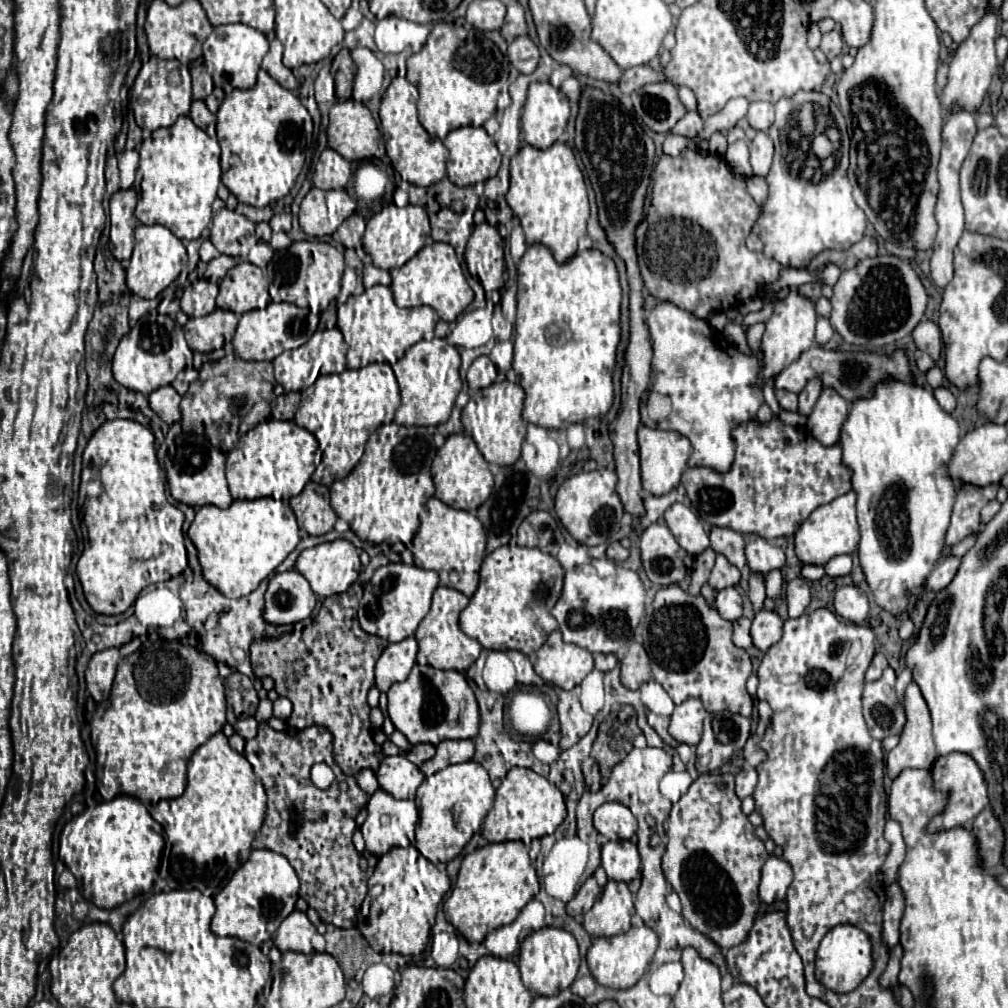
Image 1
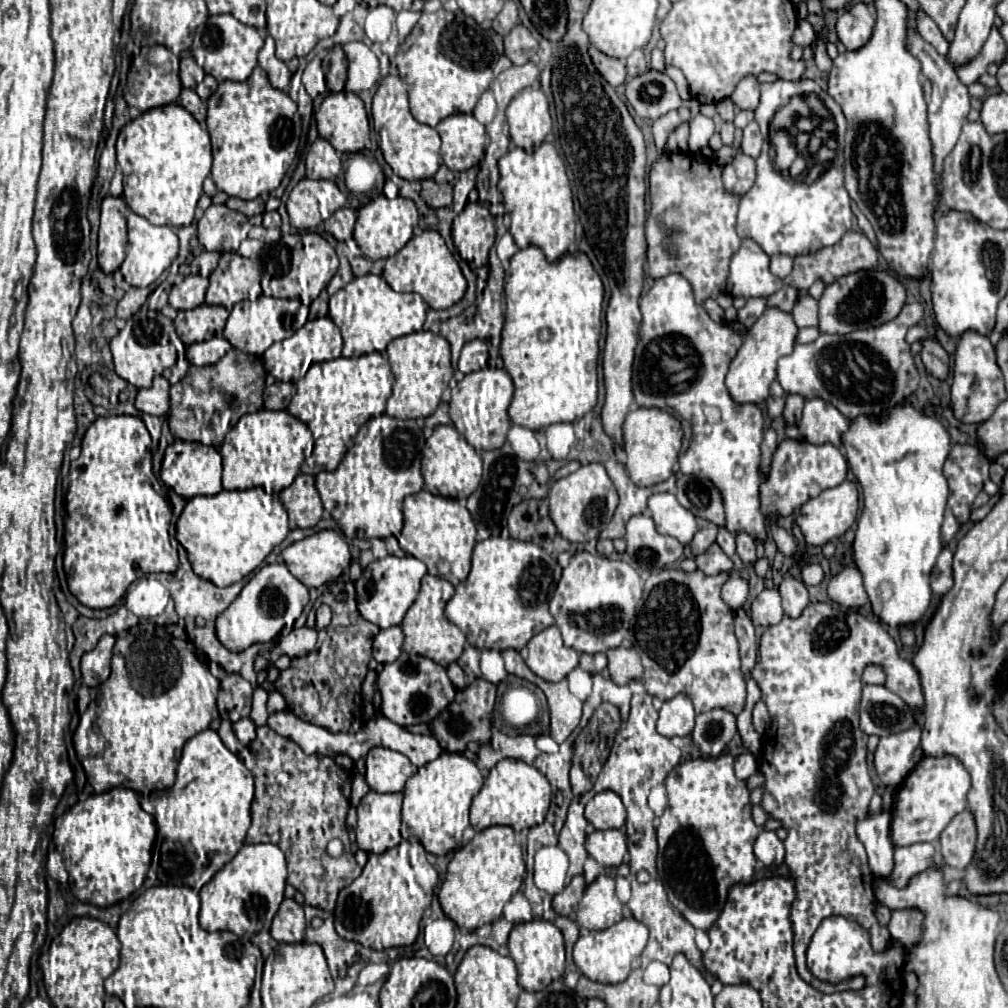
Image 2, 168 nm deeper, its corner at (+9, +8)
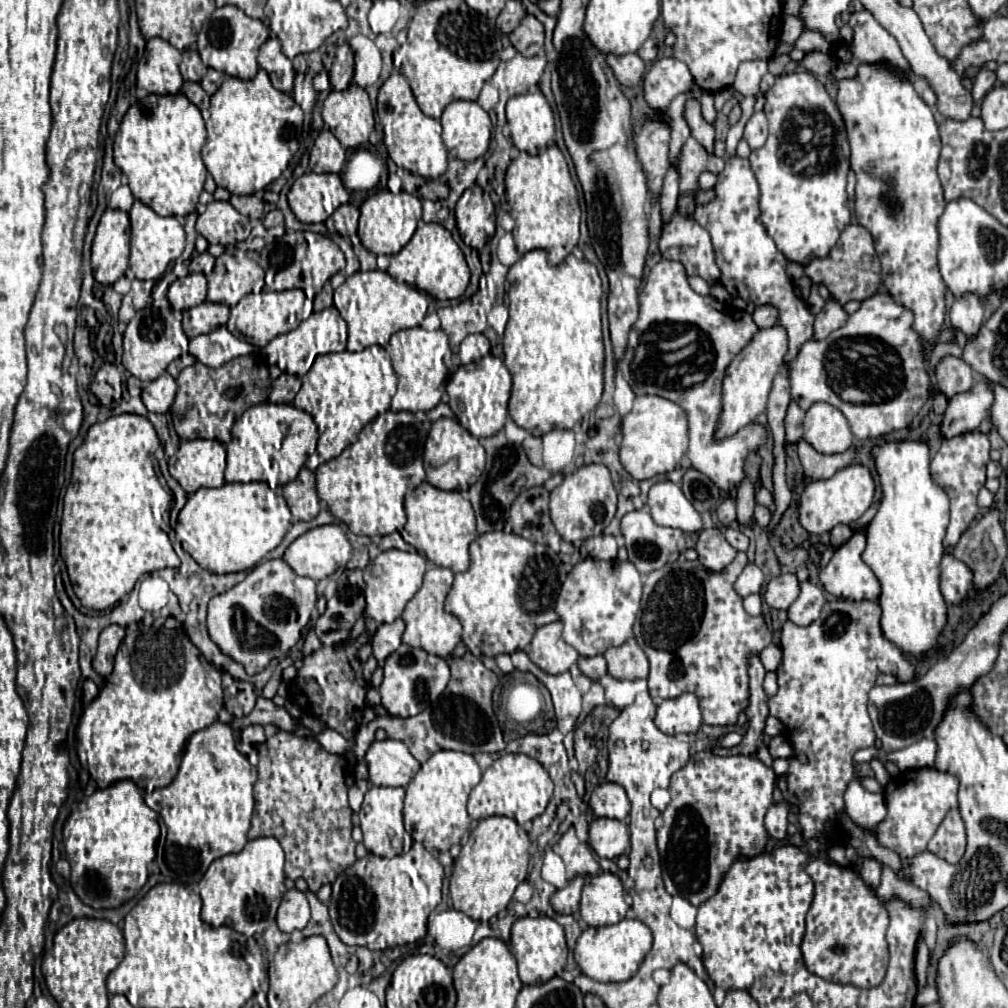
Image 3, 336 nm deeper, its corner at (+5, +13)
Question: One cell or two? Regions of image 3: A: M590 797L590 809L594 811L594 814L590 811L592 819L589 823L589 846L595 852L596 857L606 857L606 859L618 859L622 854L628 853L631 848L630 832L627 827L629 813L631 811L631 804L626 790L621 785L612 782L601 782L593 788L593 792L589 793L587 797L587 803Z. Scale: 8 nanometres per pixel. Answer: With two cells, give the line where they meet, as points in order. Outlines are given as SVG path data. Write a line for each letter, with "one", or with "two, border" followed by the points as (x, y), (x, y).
A: two, border (592, 817), (616, 818), (627, 821)

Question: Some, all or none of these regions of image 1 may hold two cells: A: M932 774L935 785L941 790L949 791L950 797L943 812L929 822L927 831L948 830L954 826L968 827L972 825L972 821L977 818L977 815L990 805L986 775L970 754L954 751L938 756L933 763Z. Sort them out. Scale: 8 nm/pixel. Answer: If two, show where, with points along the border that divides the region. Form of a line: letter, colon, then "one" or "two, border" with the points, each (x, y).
A: one

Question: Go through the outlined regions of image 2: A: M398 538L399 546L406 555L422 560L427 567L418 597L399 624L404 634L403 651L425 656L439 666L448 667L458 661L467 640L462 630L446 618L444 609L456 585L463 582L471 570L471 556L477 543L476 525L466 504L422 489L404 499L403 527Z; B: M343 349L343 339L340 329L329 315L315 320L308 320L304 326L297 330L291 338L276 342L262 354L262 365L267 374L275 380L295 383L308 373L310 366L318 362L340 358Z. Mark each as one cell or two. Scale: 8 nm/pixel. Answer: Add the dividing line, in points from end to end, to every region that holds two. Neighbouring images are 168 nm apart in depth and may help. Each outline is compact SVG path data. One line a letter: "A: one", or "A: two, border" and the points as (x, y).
A: two, border (427, 574), (430, 573), (443, 577), (455, 586)
B: one

